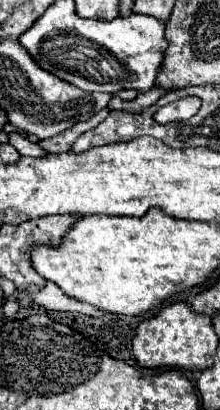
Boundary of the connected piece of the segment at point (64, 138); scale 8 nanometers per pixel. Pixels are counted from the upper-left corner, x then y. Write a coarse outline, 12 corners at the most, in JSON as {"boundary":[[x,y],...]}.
{"boundary":[[109,107],[93,115],[89,121],[77,123],[51,137],[51,151],[71,151],[79,135],[95,129],[107,115]]}

